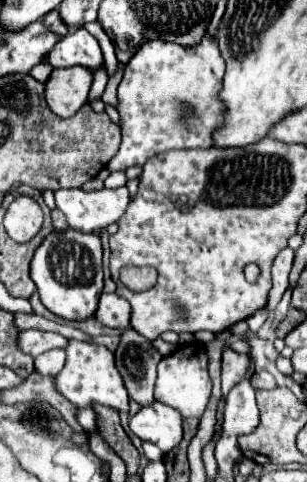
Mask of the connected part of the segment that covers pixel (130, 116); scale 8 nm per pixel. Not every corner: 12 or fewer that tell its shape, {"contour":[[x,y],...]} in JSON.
{"contour":[[147,41],[119,83],[109,171],[209,149],[225,61]]}

